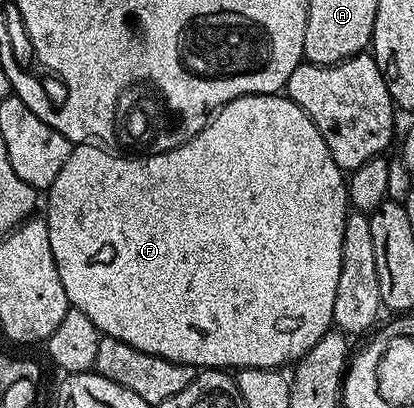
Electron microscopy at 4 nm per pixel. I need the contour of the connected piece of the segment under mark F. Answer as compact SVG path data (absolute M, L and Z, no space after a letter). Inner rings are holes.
M281 93L240 96L221 107L196 137L168 150L138 156L142 158L121 158L106 150L109 149L98 144L75 145L68 160L64 160L64 168L60 168L60 176L52 180L44 198L44 221L48 228L48 241L52 243L52 256L56 260L56 272L60 272L60 284L64 284L71 307L84 312L84 316L96 324L99 334L124 340L124 344L132 344L132 348L140 348L140 352L148 352L164 360L195 368L225 368L237 372L248 368L276 370L286 368L286 365L289 367L303 358L320 336L331 333L348 213L348 178L336 160L332 160L332 152L328 152L328 144L324 144L324 136L320 136L310 115L305 114L291 98Z

